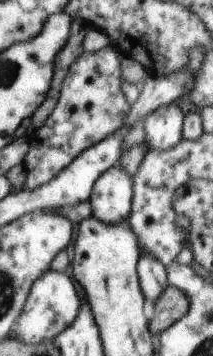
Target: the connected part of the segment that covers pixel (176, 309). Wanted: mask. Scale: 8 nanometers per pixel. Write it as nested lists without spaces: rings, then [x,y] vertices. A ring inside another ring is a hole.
[[[167,286],[154,304],[155,314],[151,319],[149,329],[156,338],[164,329],[187,313],[190,303],[189,297],[181,289]]]

